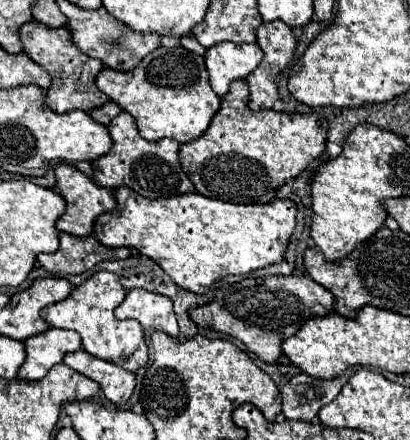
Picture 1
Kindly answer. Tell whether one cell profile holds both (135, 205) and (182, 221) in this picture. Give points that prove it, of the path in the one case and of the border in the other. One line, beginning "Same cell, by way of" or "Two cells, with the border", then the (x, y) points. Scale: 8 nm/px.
Same cell, by way of (157, 212)

